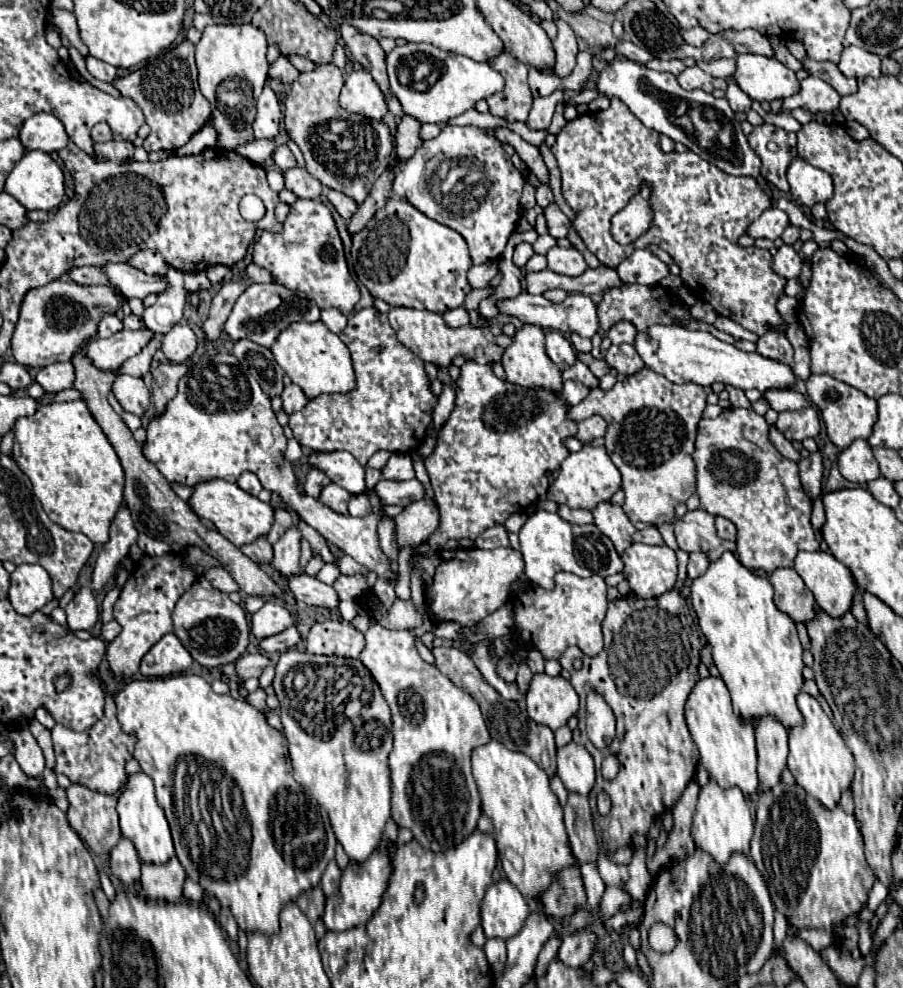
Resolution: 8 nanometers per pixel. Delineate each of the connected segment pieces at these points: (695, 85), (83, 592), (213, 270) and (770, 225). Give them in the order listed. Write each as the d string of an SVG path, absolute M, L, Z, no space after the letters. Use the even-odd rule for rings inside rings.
M697 65L685 69L685 71L677 77L677 81L679 81L679 85L681 85L683 89L687 89L687 91L691 91L691 89L703 89L703 91L707 91L707 93L713 91L713 77L707 75L705 71L701 71Z
M81 587L77 591L77 595L65 607L65 613L67 613L67 625L71 631L91 629L99 621L99 607L89 587Z
M215 265L215 267L209 267L207 269L207 279L213 283L213 285L217 285L217 283L223 283L223 279L225 279L225 275L227 275L227 267L223 267L223 265Z
M769 207L767 211L761 213L761 217L751 223L749 227L749 235L759 239L759 237L767 237L767 239L777 239L781 237L783 229L789 225L789 217L785 211L777 209L777 207Z

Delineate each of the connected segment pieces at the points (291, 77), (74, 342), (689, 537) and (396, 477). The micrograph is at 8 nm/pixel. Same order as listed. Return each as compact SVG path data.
M279 57L275 63L271 63L269 67L269 77L275 77L279 81L283 81L285 85L291 85L297 77L299 77L299 71L287 61L287 57Z
M51 281L45 287L37 287L31 289L25 299L23 299L23 307L21 307L21 315L13 333L13 341L11 341L11 349L13 349L13 357L17 363L31 367L31 369L39 369L51 363L65 363L73 357L75 351L79 351L87 341L91 341L91 337L95 337L97 333L97 323L101 319L103 313L115 313L119 309L121 301L119 297L109 289L109 287L83 287L77 283L67 283L67 281Z
M703 509L687 511L673 525L675 525L677 545L683 551L687 551L687 553L707 551L711 561L715 561L717 557L721 557L723 551L733 547L729 541L725 541L725 539L721 539L717 535L717 531L715 531L715 517L711 517Z
M393 453L387 465L381 469L381 473L383 473L383 479L389 479L389 481L407 481L415 477L413 463L407 453Z

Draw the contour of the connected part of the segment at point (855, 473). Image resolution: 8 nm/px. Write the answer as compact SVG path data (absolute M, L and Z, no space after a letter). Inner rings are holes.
M857 439L851 443L851 447L841 451L837 457L837 465L841 475L851 483L865 485L881 477L879 465L875 463L873 449L865 439Z

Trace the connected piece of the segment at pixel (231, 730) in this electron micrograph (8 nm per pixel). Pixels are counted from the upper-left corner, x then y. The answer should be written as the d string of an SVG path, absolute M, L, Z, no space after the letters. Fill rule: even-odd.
M177 675L177 677L165 677L165 679L143 679L143 681L129 681L121 693L117 693L117 717L121 723L121 729L129 735L135 735L135 749L133 757L139 761L141 771L149 775L157 789L157 801L161 803L175 843L175 853L179 861L183 863L187 877L197 881L209 895L215 895L221 903L221 907L229 907L239 929L243 931L259 931L263 935L275 935L279 933L279 913L281 909L297 901L297 897L319 885L319 879L327 867L327 863L335 857L335 835L329 825L327 813L321 809L321 805L307 795L305 791L289 791L291 779L293 779L293 767L287 755L287 739L283 739L283 731L275 729L267 723L265 715L257 711L253 705L249 705L245 699L233 699L231 695L217 695L211 685L197 677L197 675ZM199 823L205 823L213 831L213 845L205 845L203 837L199 835Z

